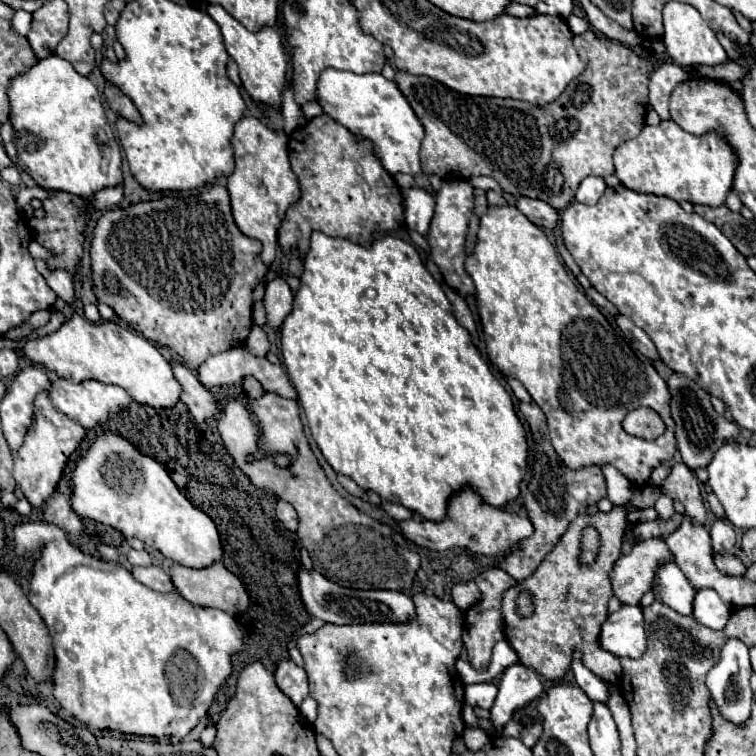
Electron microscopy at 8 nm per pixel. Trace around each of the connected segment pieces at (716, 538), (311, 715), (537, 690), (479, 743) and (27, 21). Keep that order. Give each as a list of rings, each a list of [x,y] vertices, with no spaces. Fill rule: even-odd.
[[[717,519],[711,525],[711,543],[713,551],[723,551],[723,549],[733,549],[735,545],[735,529],[729,521]]]
[[[307,697],[307,699],[301,703],[299,711],[303,713],[303,717],[305,717],[309,723],[313,723],[315,717],[317,717],[317,703],[315,703],[315,699],[313,699],[313,697]]]
[[[519,663],[507,667],[499,685],[499,695],[495,699],[495,705],[491,707],[491,717],[489,717],[495,729],[503,727],[511,719],[511,713],[517,707],[523,707],[541,693],[543,693],[543,683],[539,681],[533,669]]]
[[[467,727],[463,731],[463,741],[469,749],[481,749],[487,743],[487,739],[489,739],[489,735],[479,727]]]
[[[15,11],[13,19],[11,19],[11,25],[13,29],[19,33],[19,35],[27,35],[29,33],[29,27],[31,27],[31,13],[29,11]]]

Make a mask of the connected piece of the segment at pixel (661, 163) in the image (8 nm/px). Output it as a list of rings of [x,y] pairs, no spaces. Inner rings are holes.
[[[661,121],[651,127],[645,125],[639,137],[625,141],[613,155],[615,175],[621,183],[639,193],[665,195],[675,201],[701,203],[709,207],[723,205],[727,193],[733,185],[735,171],[735,155],[731,147],[715,133],[707,133],[703,137],[691,135],[677,127],[675,121]]]

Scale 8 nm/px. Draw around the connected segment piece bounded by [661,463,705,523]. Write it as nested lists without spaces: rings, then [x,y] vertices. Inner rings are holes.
[[[683,463],[671,465],[671,473],[661,483],[661,491],[665,491],[671,499],[679,499],[685,505],[685,513],[695,523],[705,523],[705,503],[699,483]]]

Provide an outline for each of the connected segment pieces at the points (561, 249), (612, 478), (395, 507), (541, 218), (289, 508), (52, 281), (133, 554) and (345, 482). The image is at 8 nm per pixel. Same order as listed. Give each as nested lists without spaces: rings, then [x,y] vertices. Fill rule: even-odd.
[[[559,237],[556,238],[556,245],[558,252],[562,258],[564,265],[572,272],[574,276],[578,276],[581,273],[580,267],[575,263],[573,257],[566,249],[563,240]]]
[[[611,463],[601,465],[601,471],[607,479],[607,497],[613,505],[623,505],[633,497],[633,485],[631,481]]]
[[[383,501],[381,503],[381,507],[393,517],[393,519],[397,519],[397,521],[403,521],[403,519],[409,519],[413,513],[407,509],[407,507],[403,507],[403,505],[399,505],[399,503],[391,503],[391,501]]]
[[[519,197],[515,201],[515,207],[537,227],[547,227],[547,229],[555,229],[559,213],[549,207],[549,203],[541,201],[541,199],[529,199],[529,197]]]
[[[277,501],[275,513],[277,513],[277,519],[279,519],[289,531],[297,531],[297,521],[299,521],[299,517],[297,517],[297,511],[295,511],[295,507],[293,507],[291,503],[287,503],[287,501]]]
[[[51,271],[47,277],[47,285],[59,295],[63,297],[67,303],[71,303],[71,299],[75,299],[75,285],[73,285],[73,277],[67,271]]]
[[[129,549],[127,557],[129,557],[129,561],[131,561],[133,565],[143,565],[143,567],[151,565],[151,555],[149,555],[149,553],[145,551],[145,549],[141,549],[141,551],[135,551],[135,549]]]
[[[337,475],[337,481],[343,485],[343,489],[345,489],[347,493],[351,493],[351,495],[355,495],[355,497],[361,497],[361,495],[365,493],[353,479],[349,479],[349,477],[345,477],[345,475]]]

